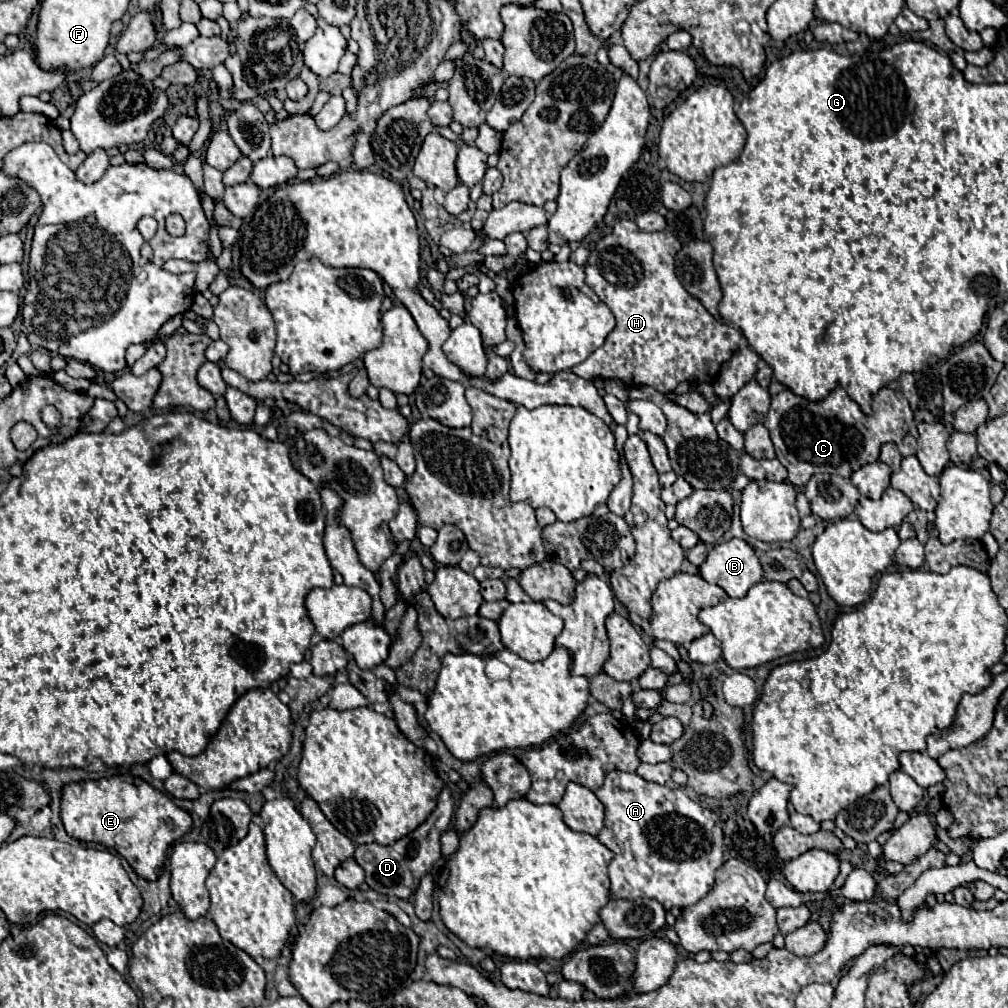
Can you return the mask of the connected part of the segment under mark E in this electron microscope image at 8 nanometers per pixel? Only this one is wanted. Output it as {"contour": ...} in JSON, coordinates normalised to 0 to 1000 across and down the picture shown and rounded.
{"contour":[[[119,768],[63,780],[60,810],[67,829],[119,845],[133,865],[145,873],[159,869],[167,841],[190,819],[188,808],[177,802],[165,788],[141,772]]]}

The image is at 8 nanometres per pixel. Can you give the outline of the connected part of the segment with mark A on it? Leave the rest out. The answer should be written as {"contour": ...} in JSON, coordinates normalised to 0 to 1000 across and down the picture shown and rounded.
{"contour":[[[615,764],[601,768],[599,778],[591,784],[591,790],[601,802],[601,819],[595,823],[593,833],[609,845],[609,851],[603,859],[607,875],[605,887],[609,891],[651,891],[661,903],[665,903],[667,899],[687,899],[704,885],[704,881],[708,879],[708,865],[718,855],[716,815],[706,804],[685,794],[677,782],[647,778],[633,768]]]}

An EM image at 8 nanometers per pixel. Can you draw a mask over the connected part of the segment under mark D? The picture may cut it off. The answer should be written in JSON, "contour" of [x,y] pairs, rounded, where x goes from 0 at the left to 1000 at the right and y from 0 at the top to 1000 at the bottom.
{"contour":[[[438,782],[435,788],[435,798],[427,812],[415,819],[415,823],[403,827],[403,831],[397,831],[389,839],[379,839],[379,837],[359,837],[353,841],[353,855],[361,861],[363,865],[363,877],[383,889],[395,889],[405,893],[411,883],[417,877],[417,871],[429,863],[431,855],[437,851],[437,829],[448,819],[448,808],[450,808],[450,794],[446,782]]]}

